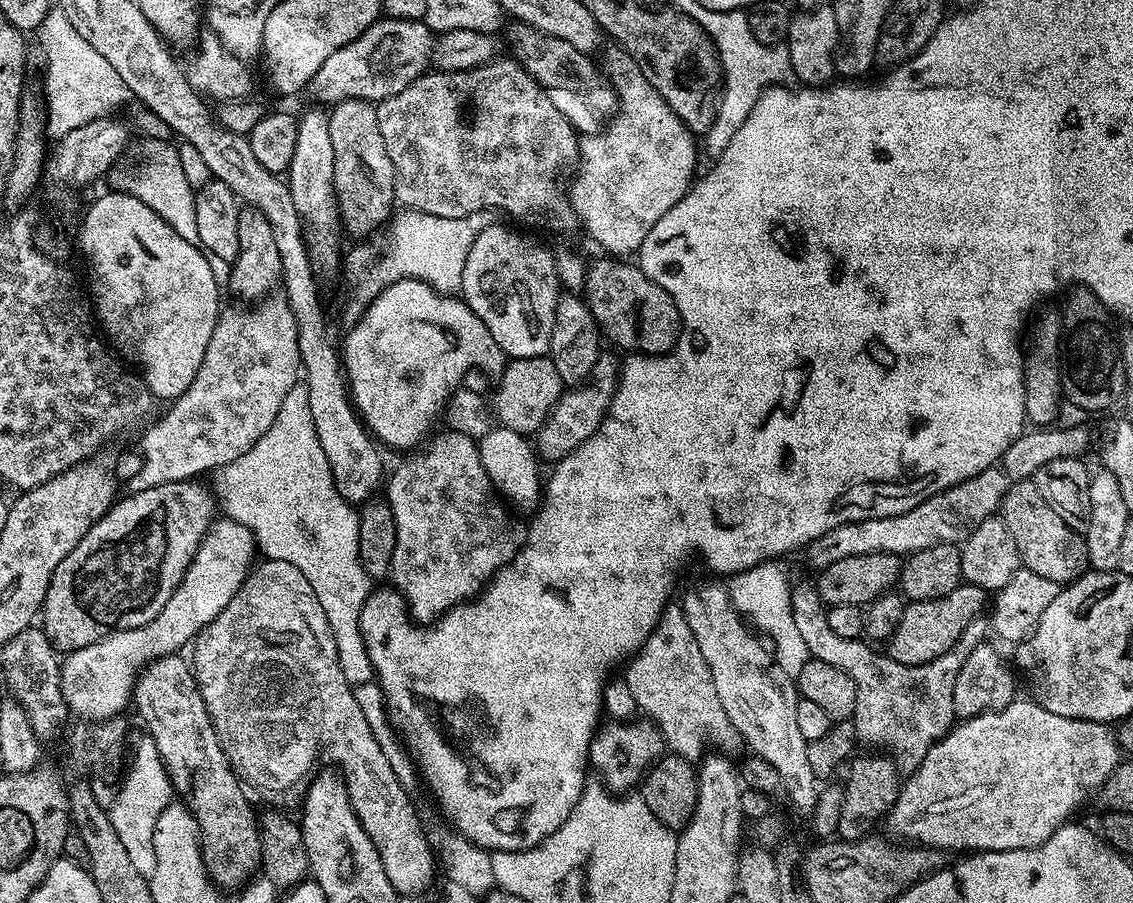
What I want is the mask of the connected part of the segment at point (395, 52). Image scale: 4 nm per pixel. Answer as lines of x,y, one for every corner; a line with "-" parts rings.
381,18
358,34
354,42
342,46
327,58
314,74
306,89
320,106
331,106
343,100
379,102
394,98
429,71
434,56
434,33
423,20

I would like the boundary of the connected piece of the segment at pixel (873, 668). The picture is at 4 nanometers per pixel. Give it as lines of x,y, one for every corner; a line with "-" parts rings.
796,582
792,584
790,610
794,618
794,627
798,629
802,642
806,642
809,657
813,660
830,662
830,666
838,666
838,670
846,670
846,674
850,674
850,679
854,681
856,709
851,721
852,725
856,727
857,741
861,745
869,744
872,747
869,749
879,750
881,753
891,756
901,773
915,772
922,762
922,758
926,758
928,751
957,723
954,714
954,682
958,679
958,670
962,670
962,662
966,662
966,658
970,658
970,650
974,650
974,646
985,643
987,636
984,635
989,635
990,632
989,621
977,618
974,622
970,622
970,626
966,626
966,630
962,630
956,645
946,654
934,658
934,662
926,662
922,666
906,666
894,662
886,654
880,653
879,656
872,649
875,647
863,639
851,640
834,634
828,621
826,606
820,600
815,583
798,584

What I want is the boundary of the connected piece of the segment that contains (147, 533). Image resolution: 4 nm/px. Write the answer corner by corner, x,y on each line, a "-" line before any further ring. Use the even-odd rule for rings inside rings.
195,479
179,480
173,484
163,484
150,490
142,490
141,492
125,495
125,500
123,497
113,504
108,509
107,514
84,535
82,542
78,542
78,546
74,546
74,550
70,550
70,554
66,554
66,558
62,558
62,562
58,562
58,570
54,570
54,574
50,578
50,586
46,590
46,598
44,599
44,607
42,609
42,627
48,636
48,641
52,643
52,647
61,653
67,654
79,648
90,646
112,632
134,630
138,626
146,626
150,622
154,622
158,618
158,614
162,614
166,602
170,602
174,590
183,582
184,575
194,558
194,554
200,548
200,543
204,541
204,536
209,528
212,527
217,519
217,497
209,489
208,492

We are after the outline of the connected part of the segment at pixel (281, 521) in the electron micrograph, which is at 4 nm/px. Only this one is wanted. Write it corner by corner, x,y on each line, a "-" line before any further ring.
298,382
290,394
286,394
286,402
282,402
282,410
278,410
274,426
270,426
270,430
266,430
266,434
262,434
262,438
258,438
258,442
254,442
246,454
217,468
214,478
214,492
222,501
222,510
227,519
245,524
256,538
257,549
265,552
263,555
267,559
298,566
298,570
306,574
306,582
314,586
314,594
318,594
318,602
322,602
322,610
326,610
326,622
330,622
330,630
338,646
338,662
348,683
357,686
371,681
374,676
372,663
360,629
362,606
370,595
370,577
362,566
358,550
360,512
344,500
336,489
330,462
326,462
326,450
322,450
322,442
318,440
308,389
303,383

